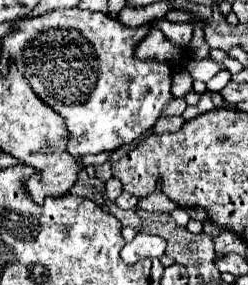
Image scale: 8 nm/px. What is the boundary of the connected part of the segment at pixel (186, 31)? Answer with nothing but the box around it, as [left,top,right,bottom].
[152,19,194,49]

